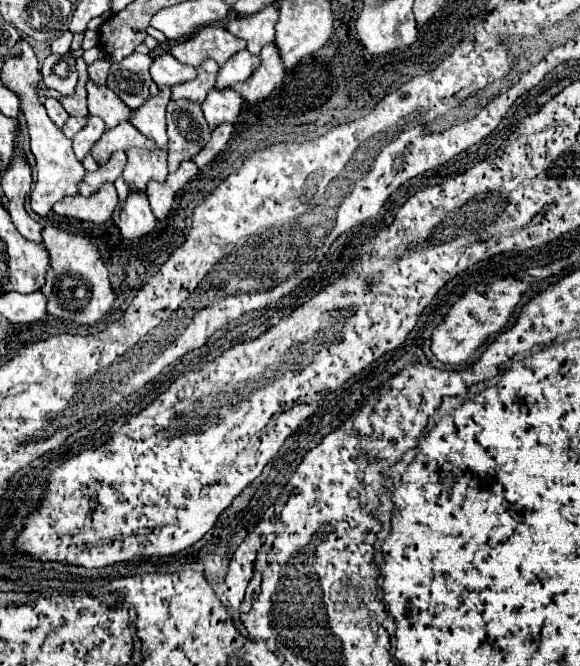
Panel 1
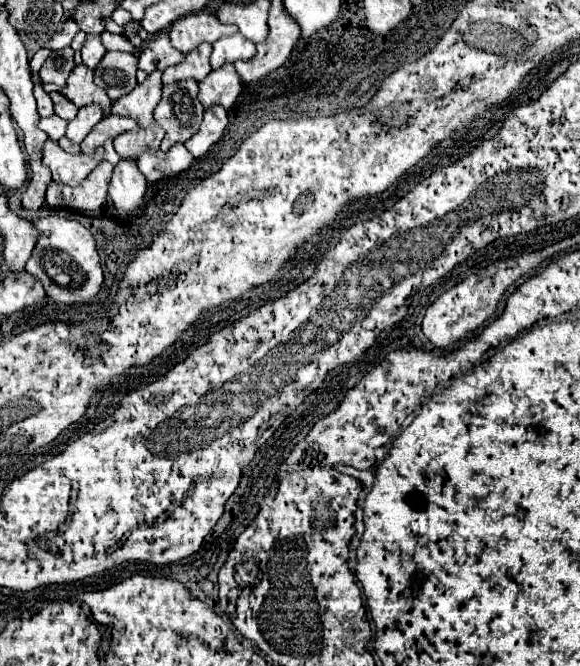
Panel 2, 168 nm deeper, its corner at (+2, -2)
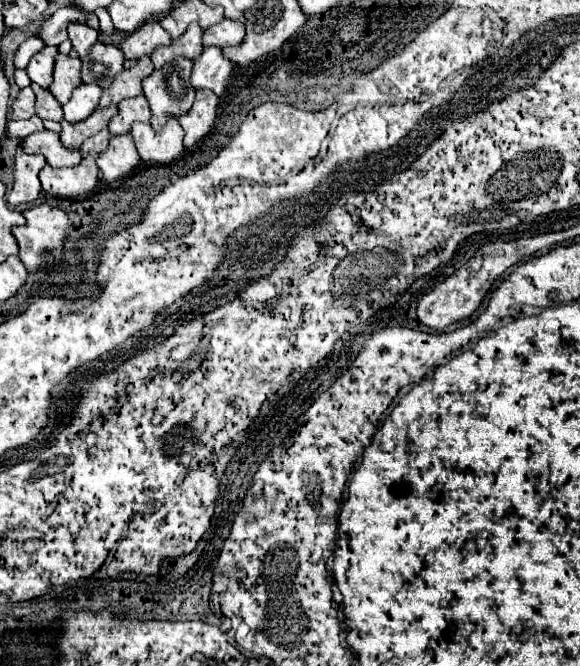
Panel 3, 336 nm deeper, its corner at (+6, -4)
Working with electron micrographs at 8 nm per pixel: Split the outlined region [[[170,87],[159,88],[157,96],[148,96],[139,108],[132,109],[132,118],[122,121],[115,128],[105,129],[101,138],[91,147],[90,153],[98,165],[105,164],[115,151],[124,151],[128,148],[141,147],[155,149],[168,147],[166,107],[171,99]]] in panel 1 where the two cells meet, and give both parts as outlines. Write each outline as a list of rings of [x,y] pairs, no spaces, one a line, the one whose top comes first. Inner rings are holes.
[[[170,87],[159,88],[157,96],[148,96],[142,106],[132,109],[132,118],[128,120],[159,148],[168,147],[166,107],[171,95]]]
[[[122,121],[115,128],[105,129],[101,138],[91,147],[90,153],[98,165],[105,164],[115,151],[141,147],[155,149],[153,140],[142,136],[129,121]]]

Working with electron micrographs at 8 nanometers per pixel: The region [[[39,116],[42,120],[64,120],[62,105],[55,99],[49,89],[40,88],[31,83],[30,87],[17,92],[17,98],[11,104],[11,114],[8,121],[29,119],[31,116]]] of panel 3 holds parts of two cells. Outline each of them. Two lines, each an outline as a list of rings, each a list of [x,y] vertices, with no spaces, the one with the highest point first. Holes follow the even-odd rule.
[[[31,83],[31,89],[35,94],[35,115],[42,120],[54,120],[60,122],[64,120],[62,105],[55,99],[49,89],[40,88],[37,84]]]
[[[26,87],[17,92],[17,98],[11,104],[11,114],[8,121],[29,119],[35,115],[35,94],[31,87]]]

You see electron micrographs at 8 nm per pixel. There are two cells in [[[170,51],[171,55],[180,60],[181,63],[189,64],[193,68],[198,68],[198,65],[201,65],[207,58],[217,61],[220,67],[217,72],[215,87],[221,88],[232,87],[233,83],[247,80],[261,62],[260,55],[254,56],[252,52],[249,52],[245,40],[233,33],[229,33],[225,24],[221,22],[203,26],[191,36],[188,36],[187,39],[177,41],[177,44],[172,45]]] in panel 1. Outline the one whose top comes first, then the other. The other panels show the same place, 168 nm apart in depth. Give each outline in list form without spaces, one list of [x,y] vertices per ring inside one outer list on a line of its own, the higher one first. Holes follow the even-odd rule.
[[[218,22],[207,24],[187,39],[177,41],[170,53],[181,63],[198,68],[207,58],[217,61],[219,65],[225,64],[233,53],[245,48],[245,40],[229,33],[225,24]]]
[[[247,47],[233,53],[233,56],[226,60],[225,64],[220,65],[215,87],[228,88],[232,87],[233,83],[247,80],[260,62],[260,55],[254,56],[247,50]]]

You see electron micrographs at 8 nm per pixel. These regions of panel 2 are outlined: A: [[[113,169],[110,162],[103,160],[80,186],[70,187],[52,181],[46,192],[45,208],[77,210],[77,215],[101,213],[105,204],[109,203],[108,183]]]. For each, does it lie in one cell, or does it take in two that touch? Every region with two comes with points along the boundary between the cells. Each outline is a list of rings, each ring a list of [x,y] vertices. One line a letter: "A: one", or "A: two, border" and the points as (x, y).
A: one

